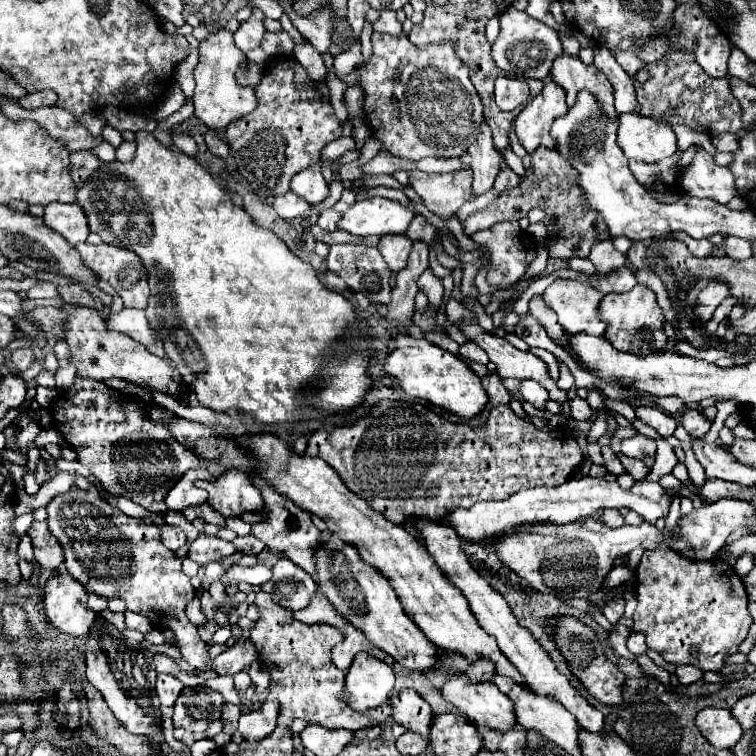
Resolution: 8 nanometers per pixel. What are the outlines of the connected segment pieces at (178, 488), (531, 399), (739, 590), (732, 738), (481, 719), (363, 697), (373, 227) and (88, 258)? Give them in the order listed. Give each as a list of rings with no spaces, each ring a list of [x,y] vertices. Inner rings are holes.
[[[197,468],[197,470],[185,472],[185,474],[177,480],[177,484],[169,490],[169,494],[165,496],[167,508],[171,508],[171,510],[183,510],[183,508],[187,508],[187,506],[207,502],[205,490],[201,490],[201,488],[195,486],[195,480],[199,480],[199,478],[211,480],[213,476],[209,474],[207,468]]]
[[[533,380],[519,382],[519,396],[539,410],[545,410],[545,404],[549,402],[549,394],[545,394],[545,388]]]
[[[661,546],[659,550],[647,550],[647,554],[643,554],[641,564],[639,564],[636,573],[637,580],[639,581],[636,590],[637,610],[635,610],[632,617],[634,624],[631,631],[643,632],[643,634],[647,636],[647,646],[649,646],[651,650],[659,650],[659,654],[661,654],[667,662],[671,662],[671,664],[691,664],[701,668],[701,670],[715,670],[715,672],[719,672],[719,670],[725,666],[727,658],[733,656],[733,654],[739,650],[739,644],[745,640],[745,636],[747,636],[747,632],[749,632],[749,626],[753,624],[753,618],[751,618],[749,612],[747,612],[747,592],[745,592],[745,584],[743,584],[743,580],[737,576],[737,572],[733,570],[733,566],[729,566],[725,560],[719,560],[719,558],[717,558],[717,562],[715,562],[715,560],[693,560],[693,558],[689,560],[689,558],[685,558],[683,554],[671,550],[669,546]],[[693,648],[697,648],[697,656],[691,656],[691,650],[693,650]]]
[[[703,708],[697,714],[695,724],[699,732],[717,748],[733,748],[743,734],[733,714],[723,708]]]
[[[465,672],[453,674],[443,684],[443,698],[479,726],[511,730],[515,724],[513,702],[493,682],[471,682]]]
[[[367,652],[355,656],[345,678],[345,696],[343,700],[358,712],[385,704],[389,692],[393,690],[395,674],[391,666],[373,658]]]
[[[375,196],[355,202],[339,220],[339,228],[357,236],[403,234],[413,218],[413,212],[399,202]]]
[[[81,244],[81,246],[77,246],[77,250],[79,250],[85,266],[89,266],[99,278],[107,280],[113,286],[113,290],[123,298],[125,308],[145,308],[147,306],[147,298],[149,298],[147,270],[141,264],[137,254],[133,254],[131,250],[109,246],[109,244],[99,244],[99,246]]]

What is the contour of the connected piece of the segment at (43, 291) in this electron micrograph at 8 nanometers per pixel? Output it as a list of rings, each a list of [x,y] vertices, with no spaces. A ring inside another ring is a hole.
[[[37,282],[29,292],[29,298],[55,298],[57,296],[57,284],[53,282]]]

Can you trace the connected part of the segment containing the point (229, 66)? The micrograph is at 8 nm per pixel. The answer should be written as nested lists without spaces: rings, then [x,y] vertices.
[[[221,28],[215,34],[209,34],[199,44],[199,64],[193,70],[195,74],[195,94],[193,94],[193,106],[195,106],[195,116],[205,122],[205,126],[221,132],[227,128],[227,124],[243,118],[249,114],[253,108],[257,108],[257,96],[253,86],[241,86],[237,82],[237,70],[247,68],[249,60],[247,56],[235,46],[233,42],[233,32]]]

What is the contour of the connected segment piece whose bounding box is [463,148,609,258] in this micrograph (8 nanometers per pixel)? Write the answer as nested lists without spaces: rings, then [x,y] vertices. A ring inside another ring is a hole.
[[[541,148],[533,152],[531,158],[533,158],[533,174],[525,176],[519,188],[503,192],[503,196],[499,196],[483,212],[471,214],[463,224],[465,234],[471,238],[475,232],[483,228],[489,228],[505,220],[507,222],[517,220],[521,218],[521,212],[529,212],[531,208],[541,208],[547,214],[543,222],[549,230],[547,244],[551,258],[573,258],[573,256],[587,258],[591,244],[595,244],[597,240],[605,240],[609,236],[605,222],[601,222],[601,214],[597,214],[597,210],[585,210],[585,206],[577,206],[577,200],[583,200],[581,196],[585,196],[581,194],[581,186],[577,186],[577,172],[573,170],[573,166],[569,166],[569,162],[565,162],[565,158],[561,158],[561,154],[557,154],[555,148],[553,150]]]

